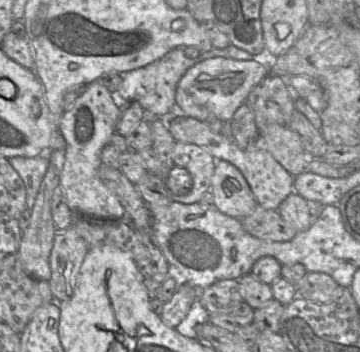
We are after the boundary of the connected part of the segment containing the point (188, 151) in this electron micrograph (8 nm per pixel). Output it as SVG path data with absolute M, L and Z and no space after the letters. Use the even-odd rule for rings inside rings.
M180 141L174 144L172 160L176 166L189 171L192 176L192 189L188 194L181 196L167 190L170 199L183 204L198 203L203 193L211 189L211 179L217 160L202 147Z

